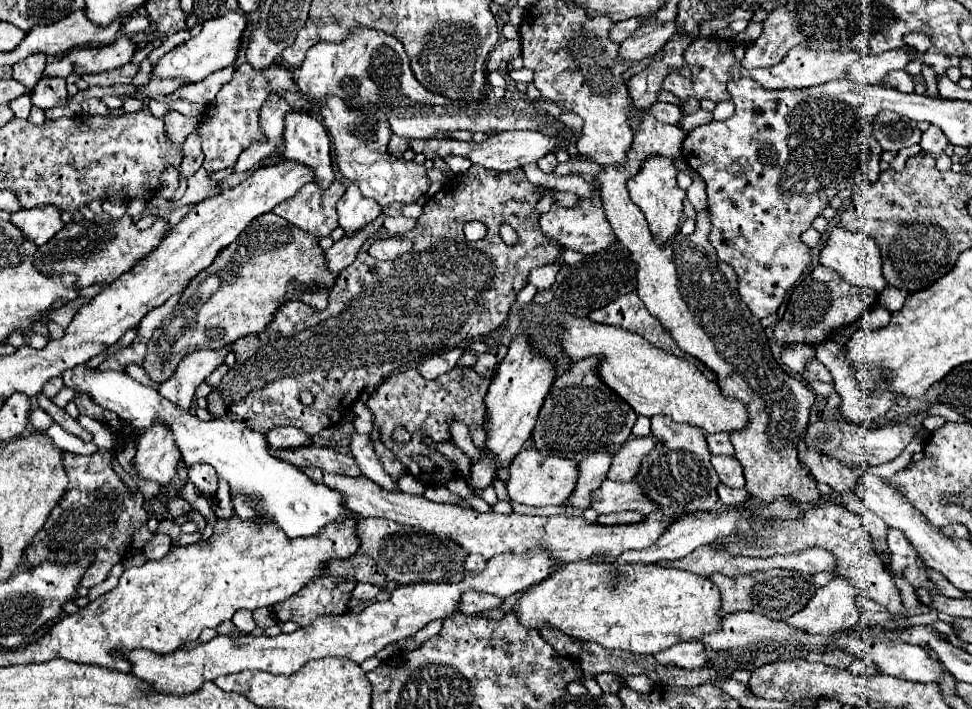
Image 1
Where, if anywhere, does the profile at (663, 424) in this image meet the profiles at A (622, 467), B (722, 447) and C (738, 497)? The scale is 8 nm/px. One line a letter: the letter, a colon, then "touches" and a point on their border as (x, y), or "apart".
A: touches (648, 453)
B: touches (707, 445)
C: touches (716, 492)

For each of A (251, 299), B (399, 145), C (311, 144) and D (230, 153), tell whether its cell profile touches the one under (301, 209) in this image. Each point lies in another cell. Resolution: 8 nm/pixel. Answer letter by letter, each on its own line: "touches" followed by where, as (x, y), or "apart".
A: touches (294, 225)
B: apart
C: touches (322, 185)
D: apart

